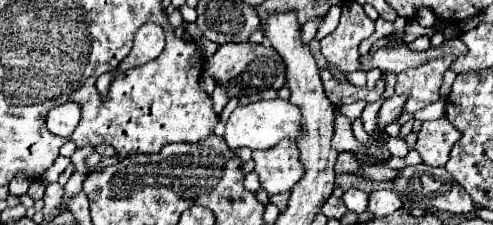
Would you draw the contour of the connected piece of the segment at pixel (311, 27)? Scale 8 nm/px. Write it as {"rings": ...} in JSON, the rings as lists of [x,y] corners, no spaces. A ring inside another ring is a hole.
{"rings":[[[316,17],[316,19],[310,19],[308,23],[304,23],[304,27],[302,27],[302,41],[304,43],[310,43],[310,39],[316,35],[322,21],[324,21],[324,17]]]}

